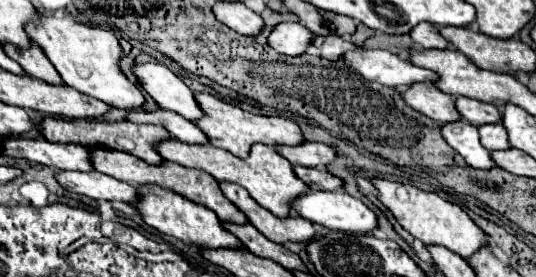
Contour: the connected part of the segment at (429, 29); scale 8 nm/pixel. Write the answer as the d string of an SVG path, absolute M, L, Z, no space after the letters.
M418 23L412 33L408 33L412 41L426 49L444 49L448 47L448 41L438 33L438 29L432 23Z

